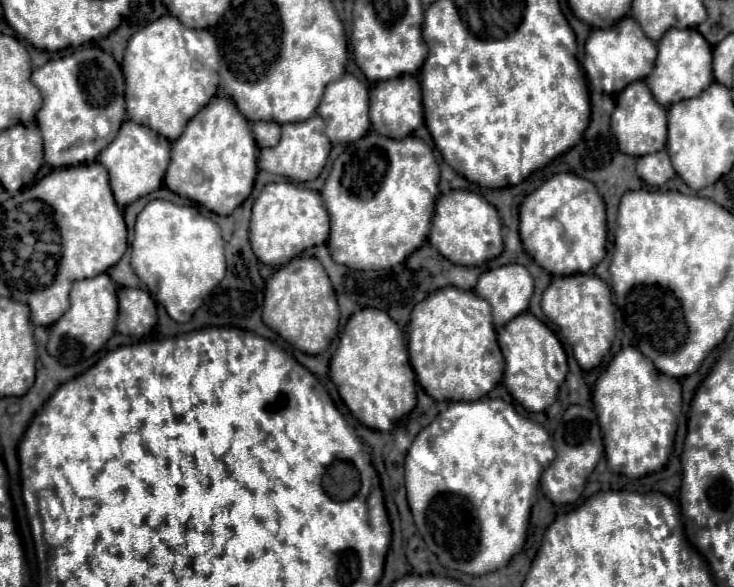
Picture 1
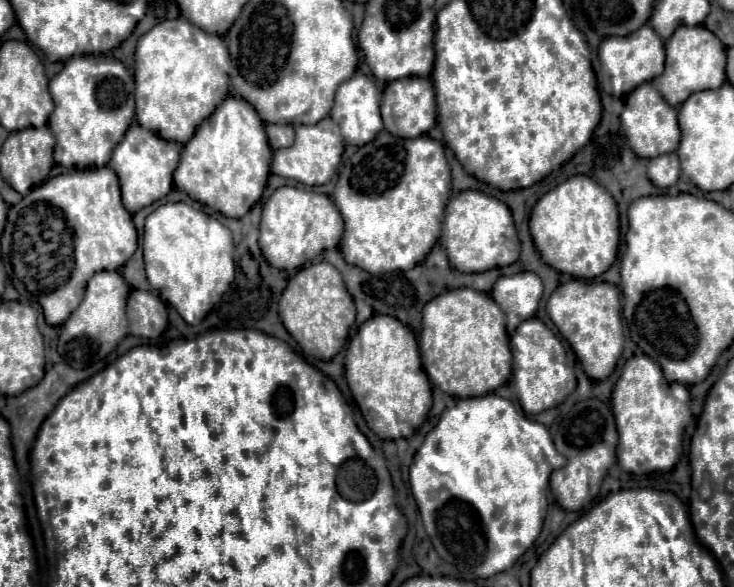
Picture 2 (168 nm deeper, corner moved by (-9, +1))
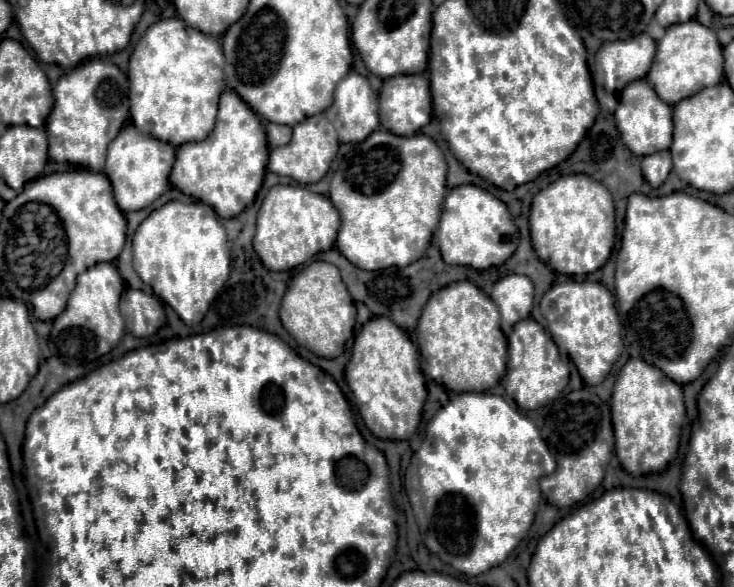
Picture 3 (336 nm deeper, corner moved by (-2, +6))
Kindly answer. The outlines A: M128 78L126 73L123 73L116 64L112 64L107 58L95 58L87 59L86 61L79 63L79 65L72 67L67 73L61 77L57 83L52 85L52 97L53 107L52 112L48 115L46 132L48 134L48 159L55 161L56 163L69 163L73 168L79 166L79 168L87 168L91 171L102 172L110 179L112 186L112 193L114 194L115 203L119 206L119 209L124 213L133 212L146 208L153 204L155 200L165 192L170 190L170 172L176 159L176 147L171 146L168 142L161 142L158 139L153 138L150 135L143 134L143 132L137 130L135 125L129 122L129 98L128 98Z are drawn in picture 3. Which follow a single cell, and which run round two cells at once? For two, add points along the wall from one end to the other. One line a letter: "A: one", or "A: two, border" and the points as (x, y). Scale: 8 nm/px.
A: two, border (128, 121), (107, 146), (102, 171)

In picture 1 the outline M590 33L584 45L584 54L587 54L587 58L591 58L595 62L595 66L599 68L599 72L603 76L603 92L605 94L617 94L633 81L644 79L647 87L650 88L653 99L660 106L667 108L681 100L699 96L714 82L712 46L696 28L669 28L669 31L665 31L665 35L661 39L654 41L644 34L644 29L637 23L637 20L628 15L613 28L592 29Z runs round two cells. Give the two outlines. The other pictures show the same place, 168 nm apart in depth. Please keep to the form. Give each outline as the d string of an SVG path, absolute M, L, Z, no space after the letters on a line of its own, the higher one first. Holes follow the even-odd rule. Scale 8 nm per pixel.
M630 15L609 29L592 29L585 42L584 54L595 62L603 76L603 92L617 94L633 81L642 80L653 71L658 56L657 43L644 34L644 29Z
M669 28L656 43L658 56L653 71L645 77L644 82L660 106L667 108L681 100L699 96L713 84L712 46L696 28Z

